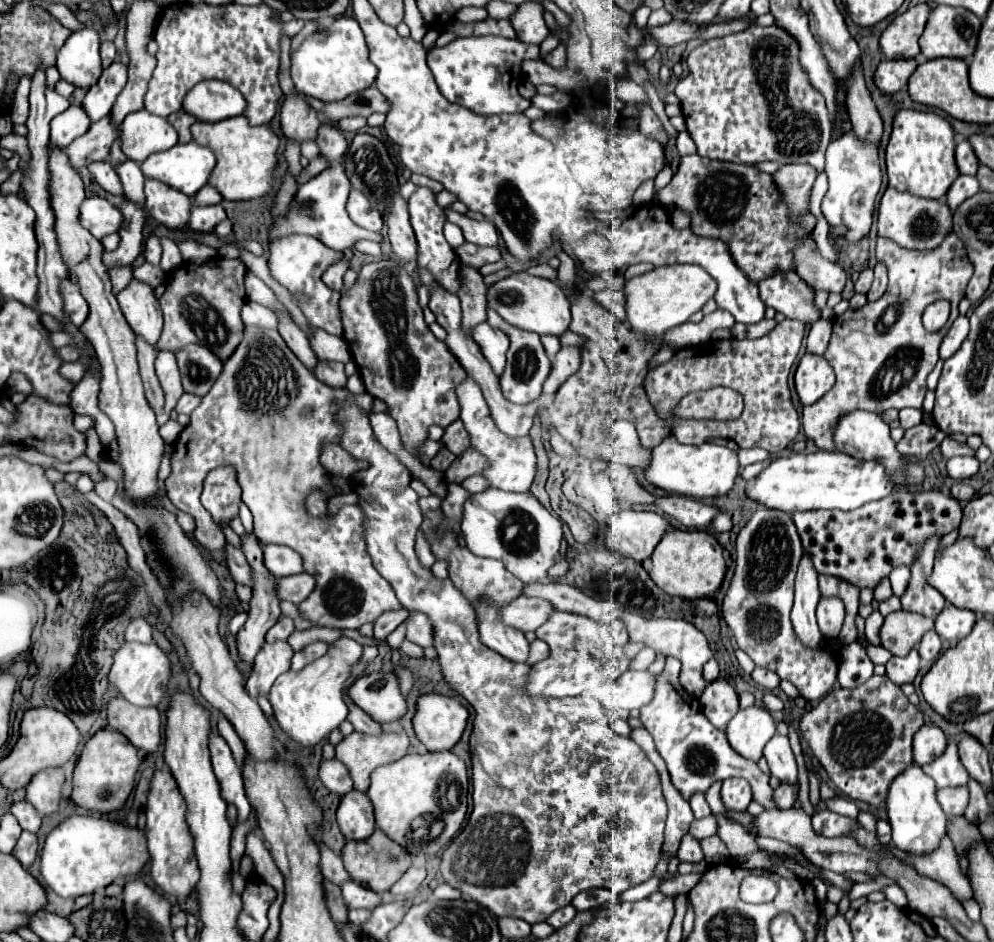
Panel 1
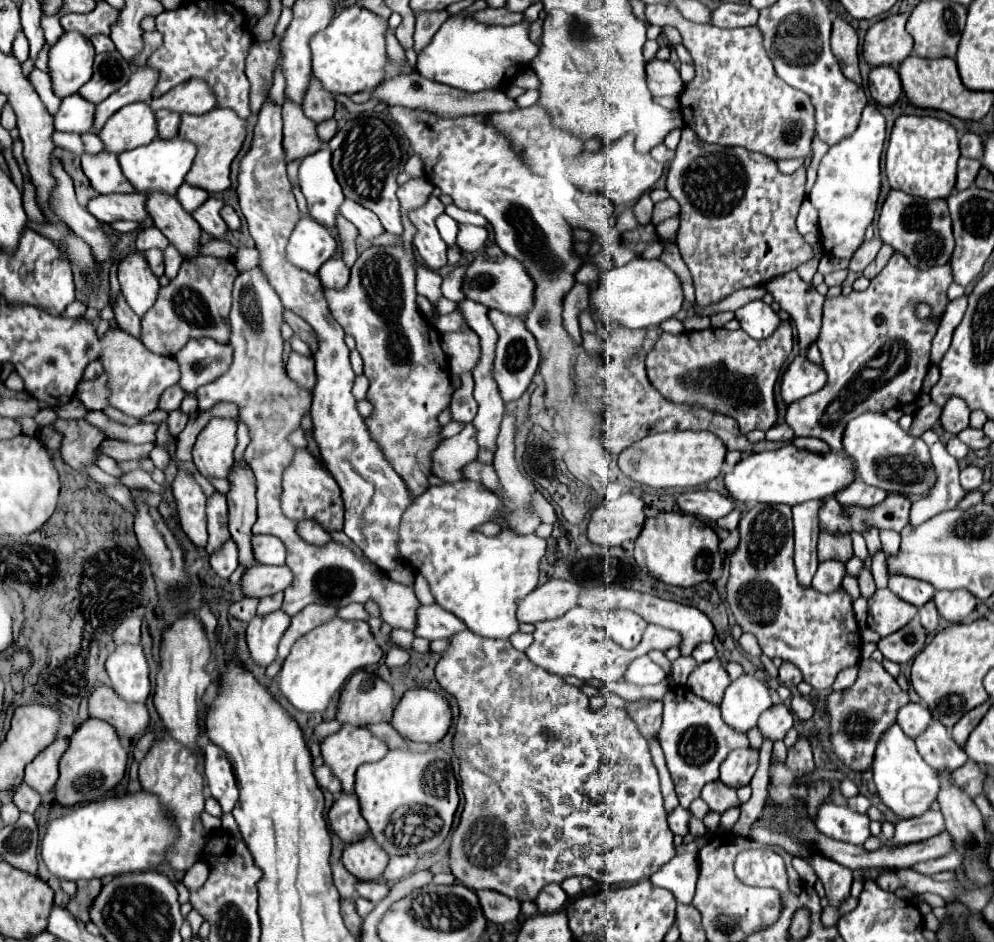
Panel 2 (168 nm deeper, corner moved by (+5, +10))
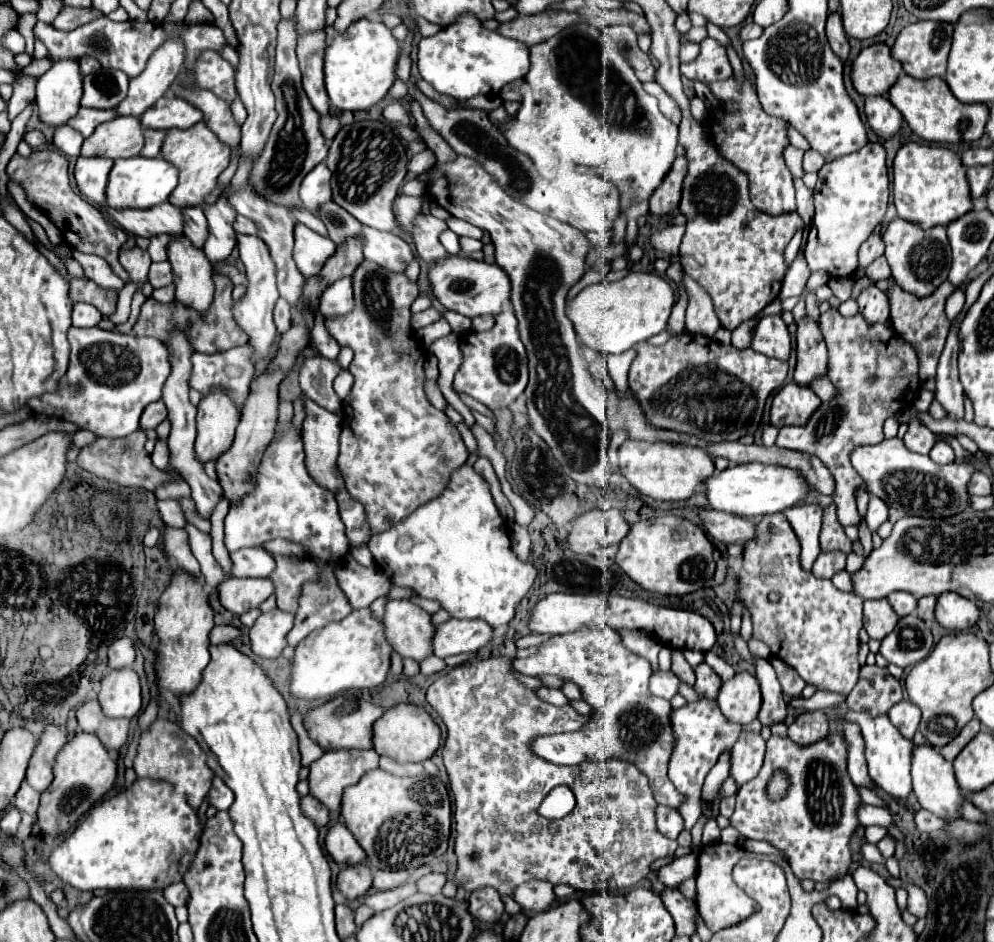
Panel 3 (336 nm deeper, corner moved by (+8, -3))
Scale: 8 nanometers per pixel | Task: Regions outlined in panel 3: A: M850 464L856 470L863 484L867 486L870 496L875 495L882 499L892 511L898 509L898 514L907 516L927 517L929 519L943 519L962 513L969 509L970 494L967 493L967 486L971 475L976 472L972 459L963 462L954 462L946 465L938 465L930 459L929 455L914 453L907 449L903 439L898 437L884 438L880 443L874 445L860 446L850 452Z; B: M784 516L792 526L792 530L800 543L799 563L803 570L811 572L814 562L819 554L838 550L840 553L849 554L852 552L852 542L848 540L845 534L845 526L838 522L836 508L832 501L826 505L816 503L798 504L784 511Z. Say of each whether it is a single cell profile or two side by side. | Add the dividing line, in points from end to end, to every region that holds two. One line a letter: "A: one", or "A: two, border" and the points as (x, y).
A: one
B: two, border (824, 505), (818, 536), (818, 545), (821, 551)

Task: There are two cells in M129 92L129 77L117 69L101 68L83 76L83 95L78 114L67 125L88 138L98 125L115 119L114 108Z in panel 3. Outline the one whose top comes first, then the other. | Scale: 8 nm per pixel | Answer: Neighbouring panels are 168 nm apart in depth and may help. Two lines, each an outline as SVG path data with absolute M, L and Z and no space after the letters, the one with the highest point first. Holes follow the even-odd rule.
M101 68L83 76L81 107L114 110L129 92L129 77L117 69Z
M80 107L78 114L69 119L67 125L78 131L78 133L81 133L81 137L88 138L94 133L98 125L115 119L116 116L114 110Z

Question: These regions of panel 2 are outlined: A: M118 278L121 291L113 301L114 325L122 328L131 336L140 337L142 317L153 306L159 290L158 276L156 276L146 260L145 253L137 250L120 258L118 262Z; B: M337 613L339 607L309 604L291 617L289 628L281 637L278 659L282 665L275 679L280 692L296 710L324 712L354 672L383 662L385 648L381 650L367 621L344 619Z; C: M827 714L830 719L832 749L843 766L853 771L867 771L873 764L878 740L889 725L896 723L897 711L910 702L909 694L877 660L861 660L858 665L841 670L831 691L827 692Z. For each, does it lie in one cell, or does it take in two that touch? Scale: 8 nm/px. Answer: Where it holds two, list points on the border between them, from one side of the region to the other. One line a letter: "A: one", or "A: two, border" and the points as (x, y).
A: two, border (120, 292), (126, 303), (141, 317)
B: two, border (336, 615), (301, 635), (292, 644), (288, 654), (281, 661)
C: two, border (858, 665), (856, 676), (851, 686), (844, 690), (831, 691)

